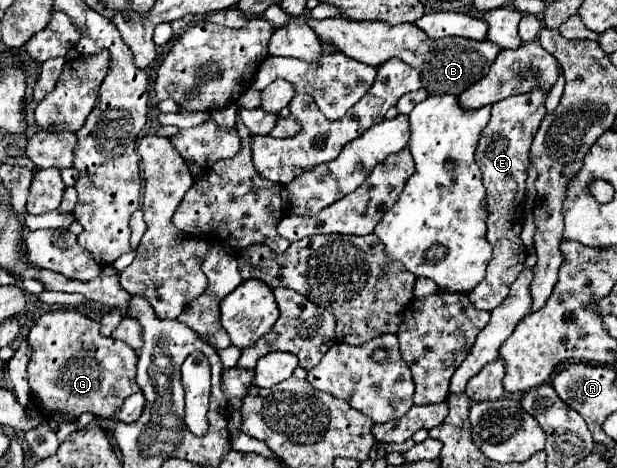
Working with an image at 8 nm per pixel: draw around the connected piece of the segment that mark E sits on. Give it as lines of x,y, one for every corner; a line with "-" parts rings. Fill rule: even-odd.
533,90
521,96
509,96
493,104
491,120
479,136
475,160
483,174
483,186
487,192
487,240
493,246
493,258
487,266
487,276
467,296
479,310
497,308
509,294
509,286
519,276
525,262
525,244
521,240
523,228
523,204
525,204
525,178
527,178
527,154
537,134
537,128
545,116
545,94

